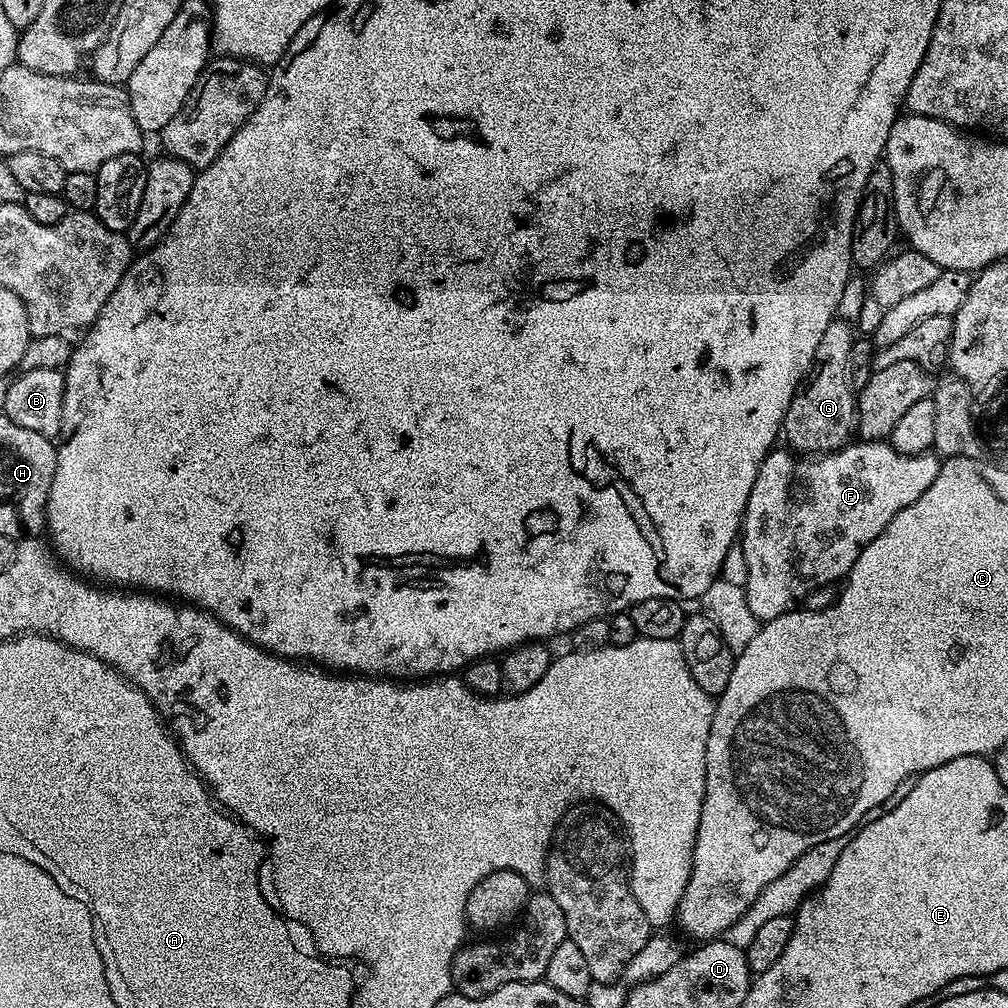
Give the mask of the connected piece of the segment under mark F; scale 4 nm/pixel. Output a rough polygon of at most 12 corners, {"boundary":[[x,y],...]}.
{"boundary":[[769,452],[738,533],[760,622],[843,581],[942,463]]}

